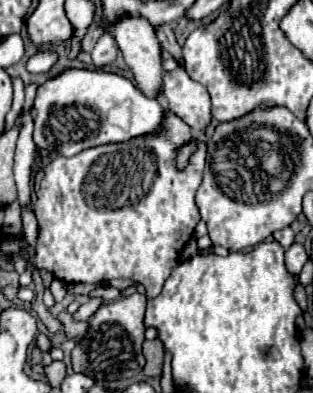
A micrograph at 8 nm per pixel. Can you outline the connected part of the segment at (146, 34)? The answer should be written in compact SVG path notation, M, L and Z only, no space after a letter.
M122 16L112 24L112 34L140 90L154 98L162 88L162 60L152 24L142 16Z

